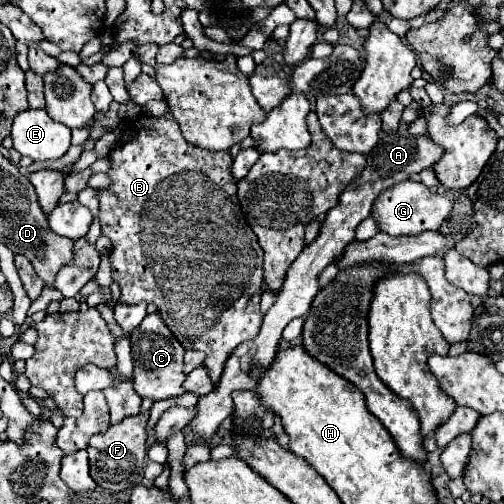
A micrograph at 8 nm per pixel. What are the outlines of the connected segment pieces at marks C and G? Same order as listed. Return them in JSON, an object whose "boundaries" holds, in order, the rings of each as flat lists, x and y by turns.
{"boundaries":[[[158,312,148,314,140,322,140,326,130,334,130,342,132,342,132,356,134,356,134,390,142,398,150,398,156,402,156,400,168,400,184,394,182,388,182,382,186,380,186,374,182,372,184,348,166,328]],[[404,180,400,184,394,184,384,194,376,198,376,204,372,206,372,218,378,224,380,232,388,232,390,236,416,236,420,232,436,232,442,222,452,212,452,198,446,194,430,192,422,182]]]}

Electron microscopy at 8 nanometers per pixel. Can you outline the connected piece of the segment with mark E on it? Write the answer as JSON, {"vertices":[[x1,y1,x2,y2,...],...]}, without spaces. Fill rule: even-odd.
{"vertices":[[24,110,12,124,14,148,22,156,38,160,58,160,70,148,70,128,54,122,46,110]]}

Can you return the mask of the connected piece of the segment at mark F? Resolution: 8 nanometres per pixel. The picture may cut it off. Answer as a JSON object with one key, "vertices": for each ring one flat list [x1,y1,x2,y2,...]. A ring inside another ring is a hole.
{"vertices":[[148,412,124,418,122,422,110,426,104,434,96,434,90,438,88,444,90,476,96,480,96,484,110,492,122,492,142,482,146,468,146,424]]}

